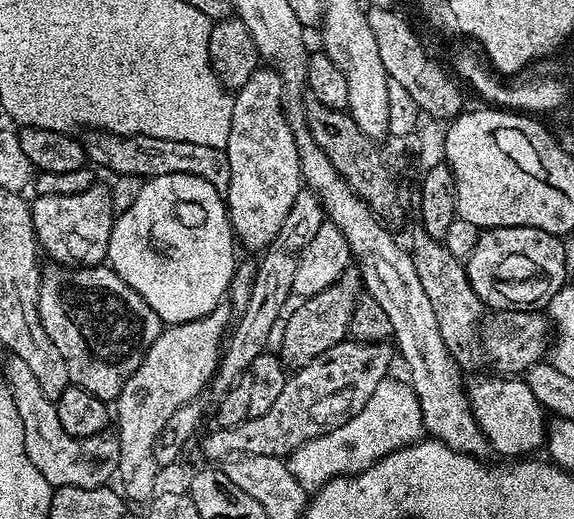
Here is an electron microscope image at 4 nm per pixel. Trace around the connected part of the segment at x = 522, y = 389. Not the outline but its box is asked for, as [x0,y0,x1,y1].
[466,376,547,458]

